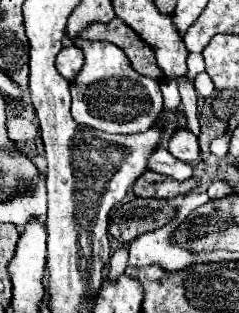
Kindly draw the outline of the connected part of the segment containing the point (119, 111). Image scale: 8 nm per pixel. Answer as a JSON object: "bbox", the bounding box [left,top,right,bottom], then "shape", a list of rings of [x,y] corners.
{"bbox":[70,38,162,134],"shape":[[[82,38],[74,44],[84,52],[84,66],[70,82],[74,120],[78,124],[114,134],[136,134],[152,128],[162,112],[160,84],[152,78],[136,74],[126,54],[114,44],[90,42]]]}

